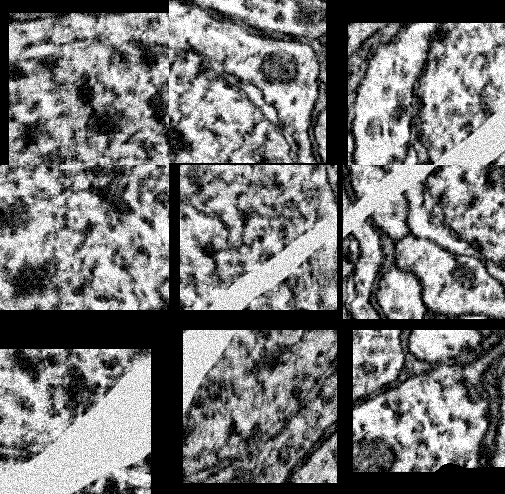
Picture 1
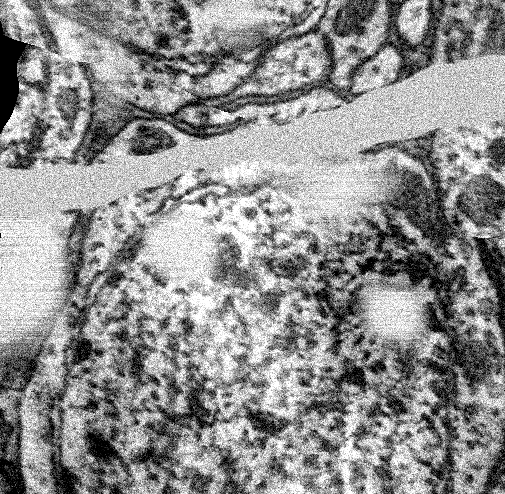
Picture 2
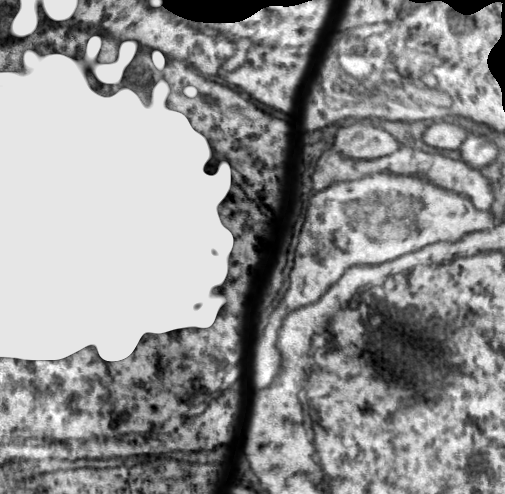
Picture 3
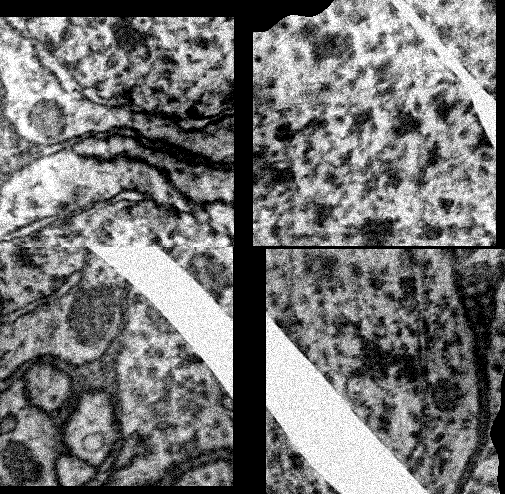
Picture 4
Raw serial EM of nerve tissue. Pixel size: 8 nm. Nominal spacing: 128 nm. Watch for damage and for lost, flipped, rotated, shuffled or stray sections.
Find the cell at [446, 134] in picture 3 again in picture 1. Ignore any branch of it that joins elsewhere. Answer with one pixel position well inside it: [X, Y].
[436, 338]

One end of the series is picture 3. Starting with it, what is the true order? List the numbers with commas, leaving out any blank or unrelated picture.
3, 2, 4, 1

